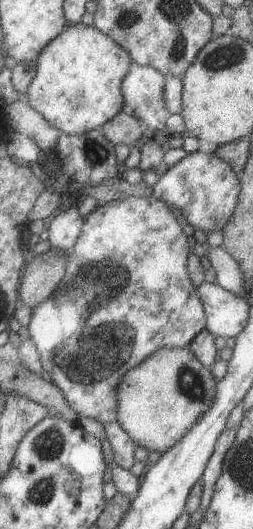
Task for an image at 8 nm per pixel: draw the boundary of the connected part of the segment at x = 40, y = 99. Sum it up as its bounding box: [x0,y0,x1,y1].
[26,23,132,135]

